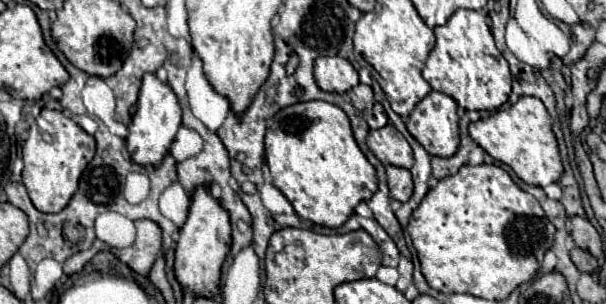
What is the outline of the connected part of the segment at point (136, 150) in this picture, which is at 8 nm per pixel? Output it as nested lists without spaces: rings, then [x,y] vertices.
[[[146,74],[142,78],[140,96],[136,102],[136,112],[132,114],[132,120],[128,124],[128,152],[130,158],[140,166],[156,166],[164,160],[164,156],[170,152],[170,146],[176,138],[178,128],[182,126],[182,110],[176,100],[176,94],[172,88],[164,82],[160,82],[154,74]]]

